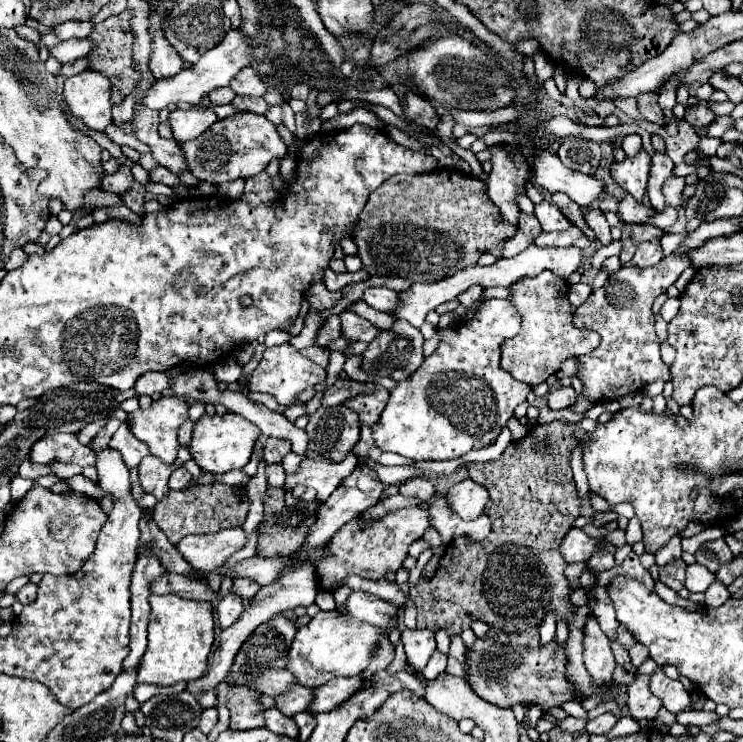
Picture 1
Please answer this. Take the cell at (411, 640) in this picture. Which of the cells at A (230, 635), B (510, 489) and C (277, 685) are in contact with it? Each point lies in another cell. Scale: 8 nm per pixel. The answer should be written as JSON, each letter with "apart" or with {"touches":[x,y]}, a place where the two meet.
{"A":"apart","B":{"touches":[426,629]},"C":"apart"}

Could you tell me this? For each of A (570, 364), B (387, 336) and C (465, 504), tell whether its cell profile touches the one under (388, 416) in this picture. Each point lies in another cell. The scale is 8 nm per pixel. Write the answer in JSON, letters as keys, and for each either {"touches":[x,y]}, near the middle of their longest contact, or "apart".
{"A":"apart","B":{"touches":[412,372]},"C":"apart"}

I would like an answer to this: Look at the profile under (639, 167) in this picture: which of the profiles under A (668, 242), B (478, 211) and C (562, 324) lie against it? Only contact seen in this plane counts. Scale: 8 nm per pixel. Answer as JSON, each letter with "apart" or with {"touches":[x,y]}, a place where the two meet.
{"A":"apart","B":"apart","C":"apart"}

